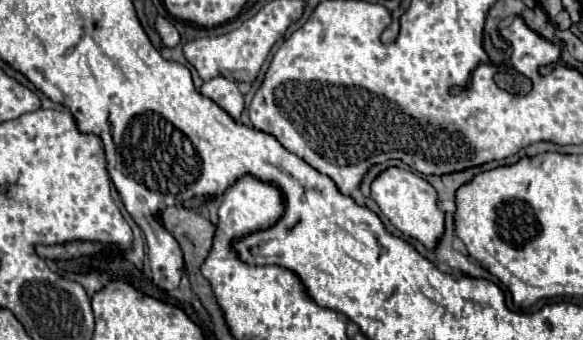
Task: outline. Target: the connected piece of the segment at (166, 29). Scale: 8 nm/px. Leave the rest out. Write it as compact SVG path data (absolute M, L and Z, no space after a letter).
M158 16L156 18L156 30L162 38L162 42L168 46L168 48L174 48L178 42L180 42L180 34L176 30L176 26L172 22L168 22L164 16Z

